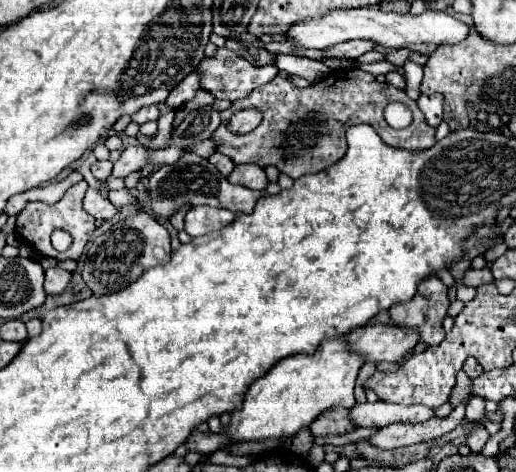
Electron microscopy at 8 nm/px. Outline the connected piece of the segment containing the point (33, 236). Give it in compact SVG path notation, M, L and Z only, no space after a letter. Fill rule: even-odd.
M81 181L77 185L73 185L71 189L65 191L65 195L61 197L59 203L55 205L45 205L41 201L35 201L35 203L29 203L19 215L17 215L17 235L27 241L29 245L33 245L41 255L45 257L53 257L57 261L65 261L65 259L79 259L79 255L83 253L89 237L93 235L93 217L89 213L83 211L83 197L85 197L85 191L87 191L87 183ZM55 229L63 229L67 231L71 237L73 237L73 245L65 251L65 253L57 253L53 247L51 247L51 233Z

